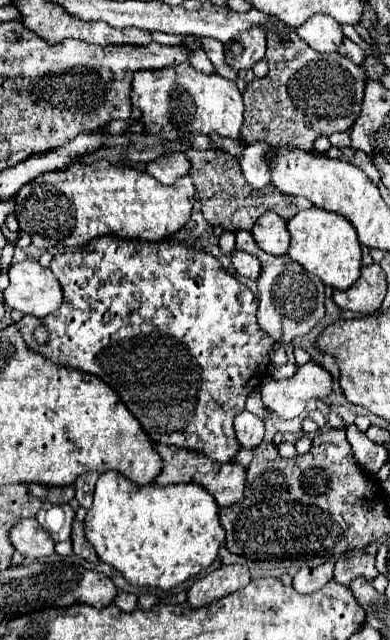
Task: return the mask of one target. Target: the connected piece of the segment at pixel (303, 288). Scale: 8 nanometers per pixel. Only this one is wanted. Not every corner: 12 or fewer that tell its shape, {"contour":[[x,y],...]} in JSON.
{"contour":[[249,230],[237,248],[263,262],[257,322],[275,340],[271,366],[323,318],[325,284]]}

